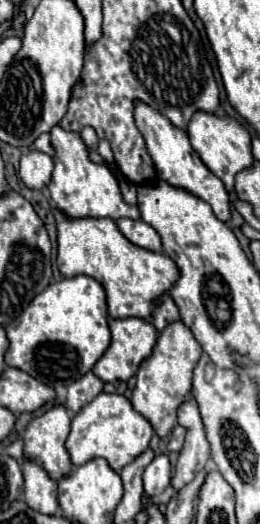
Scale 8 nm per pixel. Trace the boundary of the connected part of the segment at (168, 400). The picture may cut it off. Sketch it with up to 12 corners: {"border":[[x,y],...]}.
{"border":[[182,320],[160,332],[130,402],[158,436],[192,390],[198,340]]}

